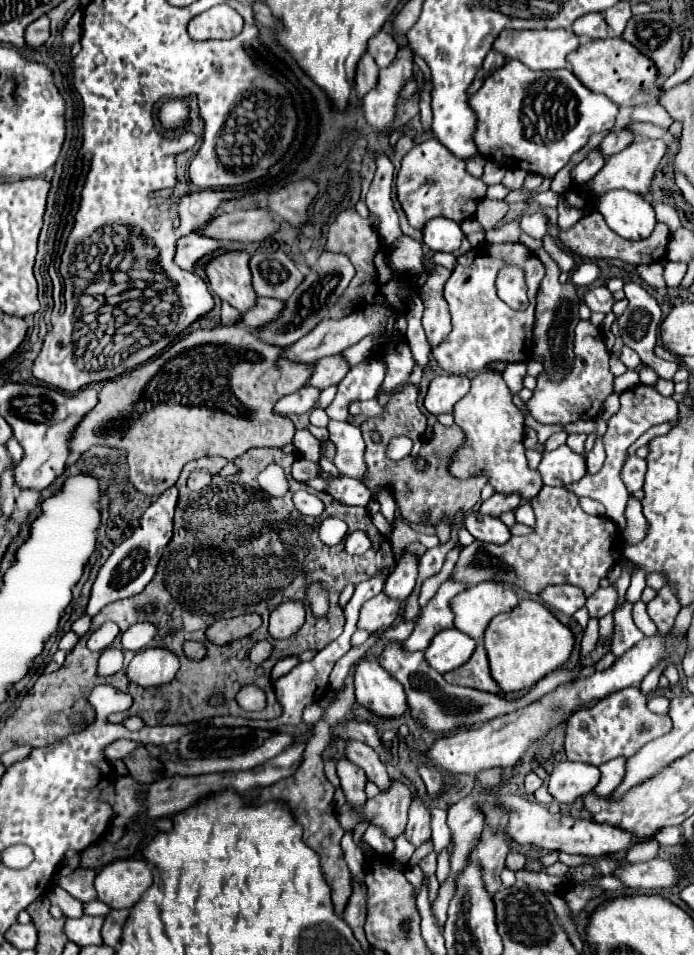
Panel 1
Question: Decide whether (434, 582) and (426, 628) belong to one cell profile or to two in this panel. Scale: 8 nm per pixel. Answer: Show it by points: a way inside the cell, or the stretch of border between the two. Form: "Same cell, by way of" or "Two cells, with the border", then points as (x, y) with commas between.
Two cells, with the border (420, 616), (423, 609), (439, 590), (439, 587), (450, 578)

